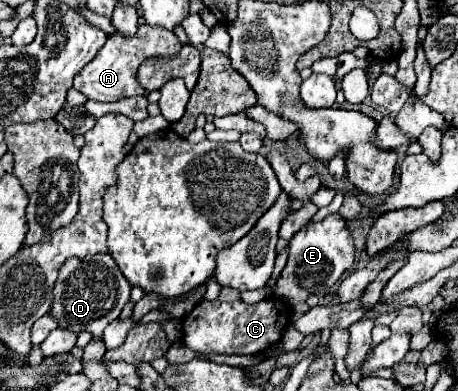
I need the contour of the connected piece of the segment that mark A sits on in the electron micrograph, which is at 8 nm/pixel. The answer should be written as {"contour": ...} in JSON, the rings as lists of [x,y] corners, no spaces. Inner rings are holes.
{"contour":[[[140,25],[136,35],[120,37],[114,33],[108,37],[106,45],[98,51],[94,61],[90,61],[80,75],[74,77],[74,87],[94,101],[120,101],[124,97],[144,95],[142,85],[136,79],[138,67],[150,57],[172,57],[180,51],[178,37],[168,29],[152,29],[152,25]]]}

